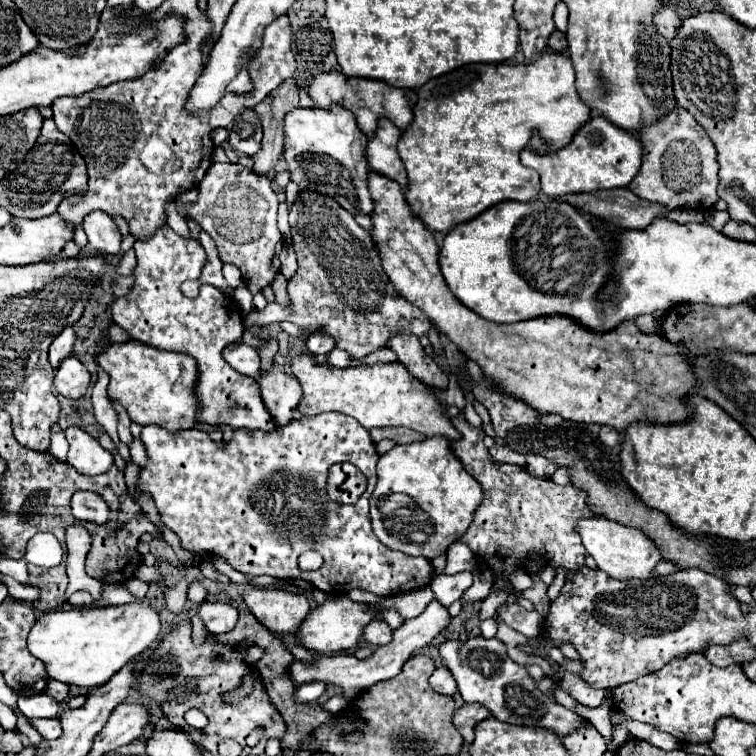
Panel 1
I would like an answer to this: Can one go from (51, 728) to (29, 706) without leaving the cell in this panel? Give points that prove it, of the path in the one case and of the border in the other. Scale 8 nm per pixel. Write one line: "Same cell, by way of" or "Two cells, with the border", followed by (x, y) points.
Two cells, with the border (27, 720), (35, 718), (42, 718), (48, 720), (56, 718)

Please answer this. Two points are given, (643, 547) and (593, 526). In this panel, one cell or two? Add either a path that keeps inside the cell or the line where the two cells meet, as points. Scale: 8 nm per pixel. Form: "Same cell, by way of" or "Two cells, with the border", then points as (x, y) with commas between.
Same cell, by way of (613, 549)

